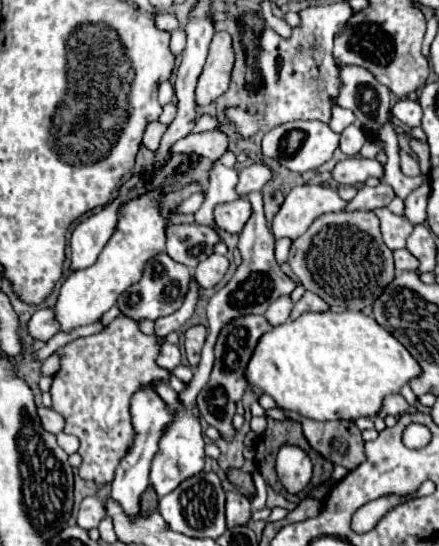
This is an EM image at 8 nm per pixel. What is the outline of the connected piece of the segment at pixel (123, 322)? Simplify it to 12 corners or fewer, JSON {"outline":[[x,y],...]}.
{"outline":[[118,315],[60,347],[52,409],[80,439],[80,477],[112,481],[128,403],[170,373]]}

